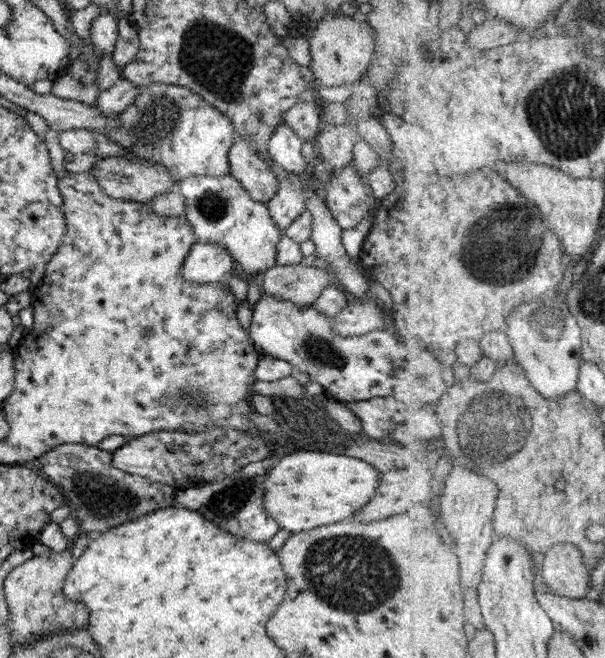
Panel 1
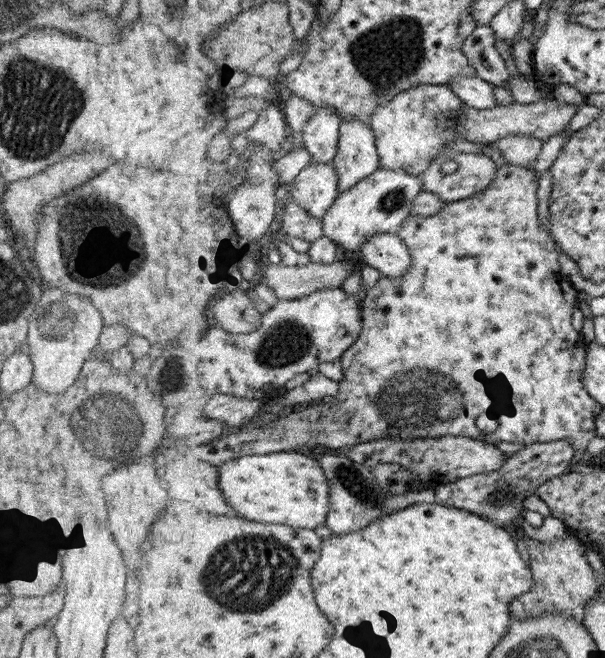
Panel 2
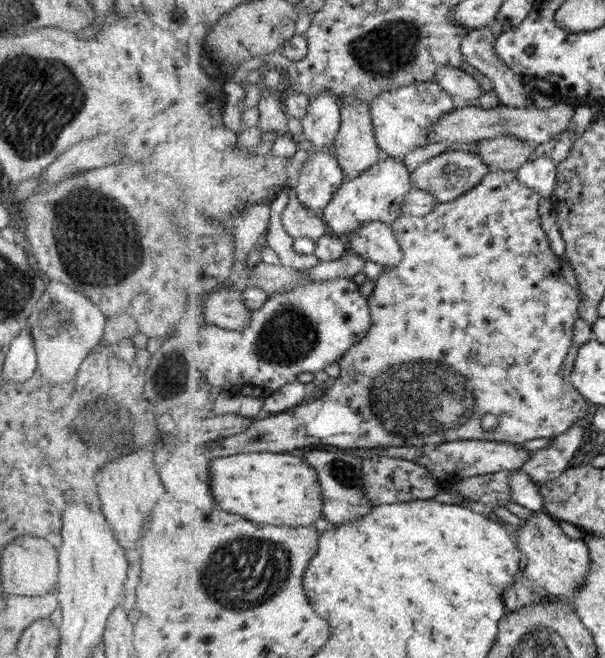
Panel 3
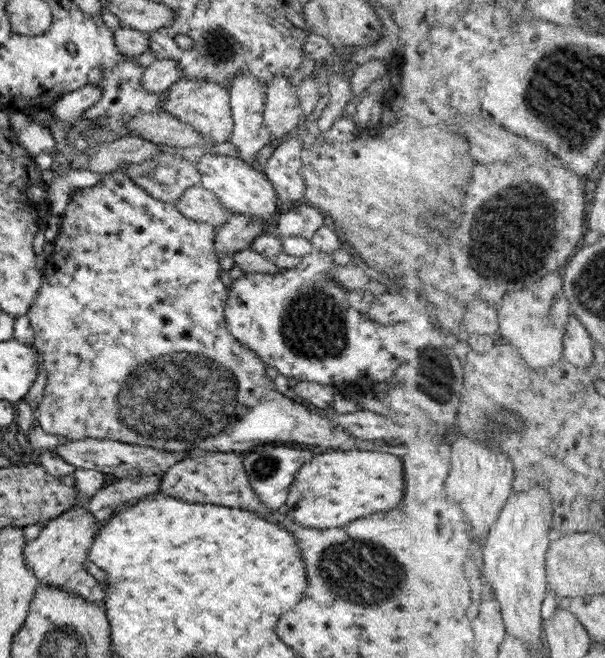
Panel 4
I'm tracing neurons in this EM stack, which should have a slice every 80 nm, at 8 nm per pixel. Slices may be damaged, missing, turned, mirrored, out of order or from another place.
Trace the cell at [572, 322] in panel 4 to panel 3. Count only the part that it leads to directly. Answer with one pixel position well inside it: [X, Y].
[18, 363]

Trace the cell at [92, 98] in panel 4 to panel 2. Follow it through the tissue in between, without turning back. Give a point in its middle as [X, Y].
[480, 49]

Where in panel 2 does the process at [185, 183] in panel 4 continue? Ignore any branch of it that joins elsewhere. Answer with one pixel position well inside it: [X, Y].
[475, 173]

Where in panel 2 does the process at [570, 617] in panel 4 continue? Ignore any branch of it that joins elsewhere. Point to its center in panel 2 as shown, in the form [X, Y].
[37, 657]

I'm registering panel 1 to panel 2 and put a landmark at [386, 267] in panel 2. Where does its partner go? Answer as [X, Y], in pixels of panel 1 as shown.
[218, 267]

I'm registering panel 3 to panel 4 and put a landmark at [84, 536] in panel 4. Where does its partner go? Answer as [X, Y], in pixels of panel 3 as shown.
[520, 536]

